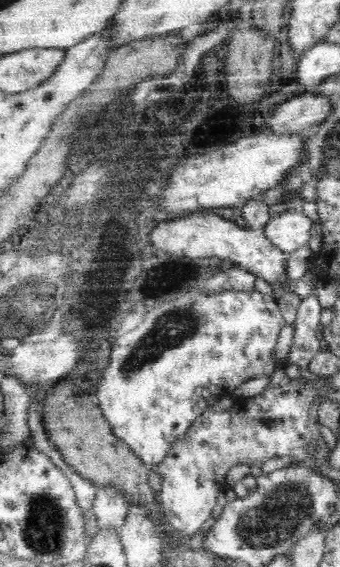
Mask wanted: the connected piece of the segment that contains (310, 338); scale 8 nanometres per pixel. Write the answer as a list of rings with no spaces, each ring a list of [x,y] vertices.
[[[315,292],[303,299],[297,309],[294,341],[289,356],[290,362],[303,370],[308,370],[309,362],[320,350],[320,340],[316,334],[321,327],[319,319],[322,309]]]

